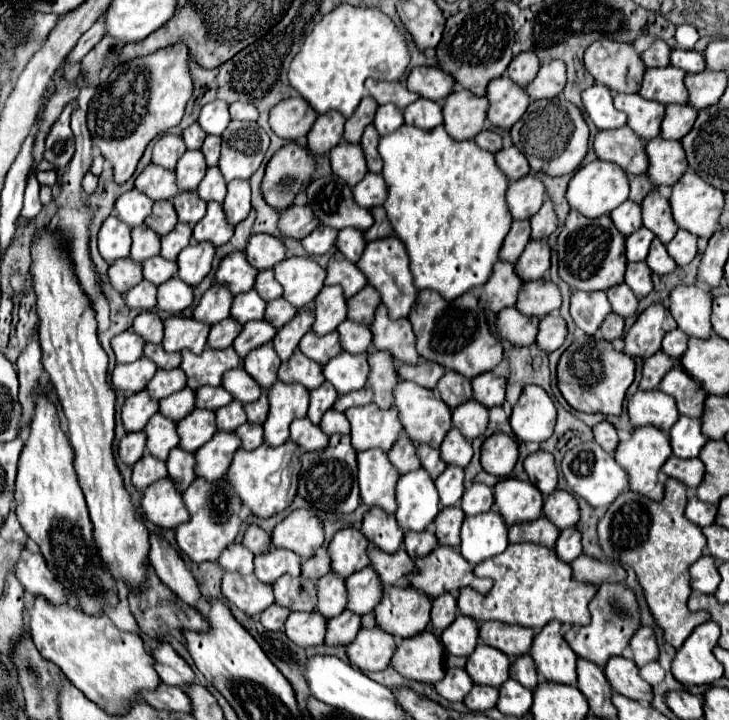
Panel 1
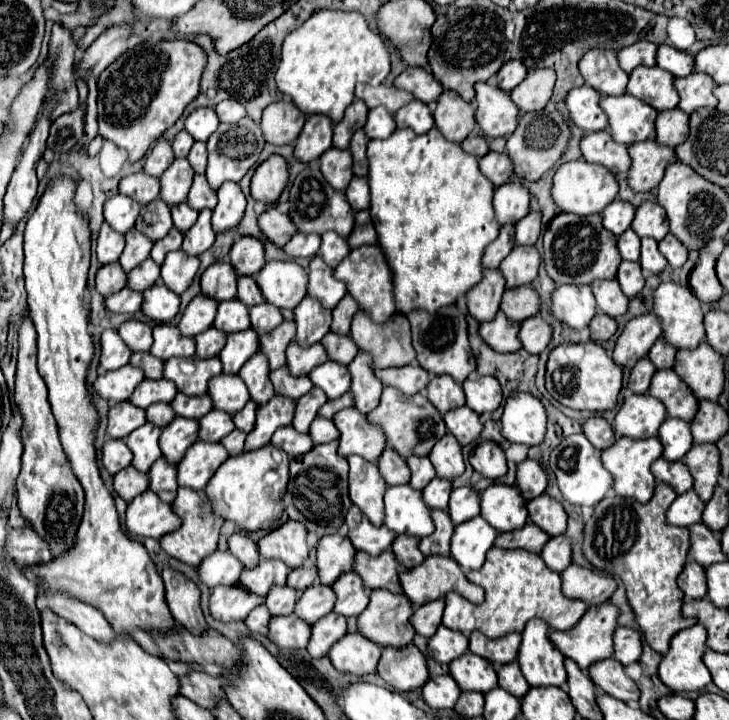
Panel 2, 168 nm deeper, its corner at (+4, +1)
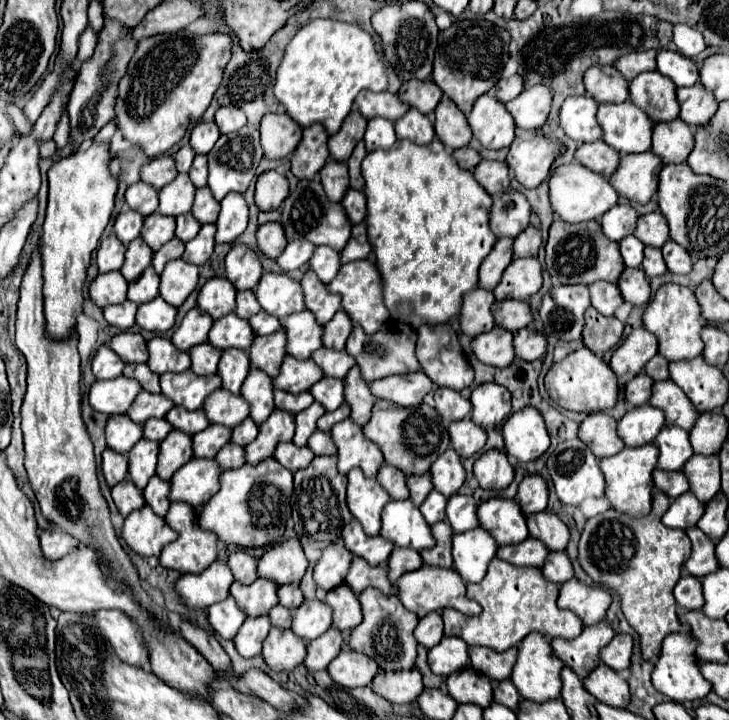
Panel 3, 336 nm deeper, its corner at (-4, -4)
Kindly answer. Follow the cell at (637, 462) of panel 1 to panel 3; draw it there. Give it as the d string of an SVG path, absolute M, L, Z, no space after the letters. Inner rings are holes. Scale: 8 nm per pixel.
M651 443L651 445L643 445L639 449L625 447L617 455L611 455L611 457L605 457L599 461L599 467L607 481L605 495L611 501L613 509L629 513L633 517L643 517L651 511L651 497L653 497L653 489L655 489L655 483L651 481L651 473L657 467L657 457L659 457L659 449Z

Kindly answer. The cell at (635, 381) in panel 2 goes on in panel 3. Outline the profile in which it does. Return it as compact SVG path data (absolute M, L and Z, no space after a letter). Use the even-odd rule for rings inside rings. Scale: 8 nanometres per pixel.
M639 373L625 387L625 399L627 399L627 403L631 407L647 403L649 397L651 397L651 387L653 387L653 379L647 377L647 373Z

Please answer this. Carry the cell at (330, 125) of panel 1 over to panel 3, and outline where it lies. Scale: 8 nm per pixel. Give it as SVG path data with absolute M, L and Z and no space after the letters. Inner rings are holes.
M319 123L303 129L303 139L291 157L291 171L295 177L311 179L323 169L329 159L327 139L329 135Z

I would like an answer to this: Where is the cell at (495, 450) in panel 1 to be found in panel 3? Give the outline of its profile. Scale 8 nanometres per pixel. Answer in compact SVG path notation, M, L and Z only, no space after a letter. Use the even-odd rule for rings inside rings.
M487 451L473 465L475 479L483 489L505 489L513 481L513 467L507 461L505 451Z

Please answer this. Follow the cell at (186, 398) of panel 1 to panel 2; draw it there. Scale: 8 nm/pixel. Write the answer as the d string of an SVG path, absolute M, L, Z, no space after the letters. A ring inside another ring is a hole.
M151 404L145 412L147 412L147 422L159 428L165 428L175 418L175 412L171 412L169 404Z

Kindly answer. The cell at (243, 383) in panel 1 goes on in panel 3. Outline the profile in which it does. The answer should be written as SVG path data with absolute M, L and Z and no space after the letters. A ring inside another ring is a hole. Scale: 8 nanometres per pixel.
M217 389L211 393L203 403L203 409L211 423L221 423L231 429L249 417L249 405L243 395L227 393L227 389Z

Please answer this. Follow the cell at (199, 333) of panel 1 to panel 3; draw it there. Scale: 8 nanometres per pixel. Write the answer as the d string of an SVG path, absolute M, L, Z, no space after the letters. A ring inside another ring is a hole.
M155 337L155 339L151 339L147 343L147 349L149 349L149 361L147 361L147 365L157 375L163 375L167 371L181 373L181 371L187 371L191 367L189 353L175 349L175 345L173 345L171 339Z

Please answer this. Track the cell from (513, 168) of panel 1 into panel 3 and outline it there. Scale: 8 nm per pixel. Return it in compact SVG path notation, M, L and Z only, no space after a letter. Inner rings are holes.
M481 161L473 173L491 197L499 197L509 189L509 167L503 161Z

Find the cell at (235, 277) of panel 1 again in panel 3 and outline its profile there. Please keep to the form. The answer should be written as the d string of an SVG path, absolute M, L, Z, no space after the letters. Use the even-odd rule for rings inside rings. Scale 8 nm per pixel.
M213 277L199 291L197 307L209 313L213 319L219 319L235 309L235 293L237 291L227 277Z

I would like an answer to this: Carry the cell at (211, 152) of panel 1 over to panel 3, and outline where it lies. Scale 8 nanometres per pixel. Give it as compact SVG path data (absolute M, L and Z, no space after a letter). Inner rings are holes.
M197 155L193 161L193 167L189 171L189 177L195 187L207 185L207 155Z

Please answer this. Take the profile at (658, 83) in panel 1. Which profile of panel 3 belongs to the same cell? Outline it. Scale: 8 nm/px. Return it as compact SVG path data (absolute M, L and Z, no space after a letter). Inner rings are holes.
M645 71L629 83L631 101L635 101L655 123L677 119L679 103L675 91L675 83L659 71Z

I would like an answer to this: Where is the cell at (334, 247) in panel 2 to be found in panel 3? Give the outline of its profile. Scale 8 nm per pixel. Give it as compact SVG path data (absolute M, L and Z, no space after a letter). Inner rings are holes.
M317 247L311 261L309 261L309 267L317 273L317 277L323 281L323 283L329 283L331 279L335 279L341 263L339 263L339 251L331 249L331 247Z

